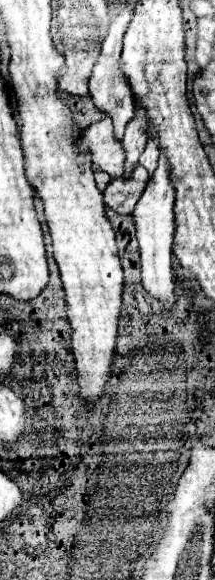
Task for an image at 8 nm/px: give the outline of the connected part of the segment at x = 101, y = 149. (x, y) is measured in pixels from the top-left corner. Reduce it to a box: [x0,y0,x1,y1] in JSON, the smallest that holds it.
[79,117,125,179]

